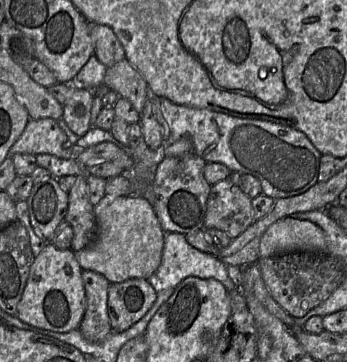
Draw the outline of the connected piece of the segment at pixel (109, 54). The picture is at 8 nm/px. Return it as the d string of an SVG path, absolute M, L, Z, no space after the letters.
M89 22L94 41L94 55L107 68L125 59L124 49L113 30L105 25Z

